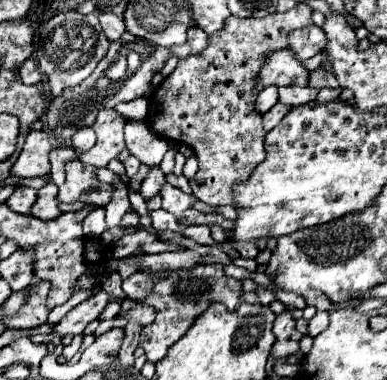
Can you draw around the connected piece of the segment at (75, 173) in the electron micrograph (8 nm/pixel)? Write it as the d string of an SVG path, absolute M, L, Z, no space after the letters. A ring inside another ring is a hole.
M72 160L66 164L66 182L62 188L58 188L58 202L74 202L84 192L90 190L90 186L98 184L94 178L94 166L82 164L80 160Z

